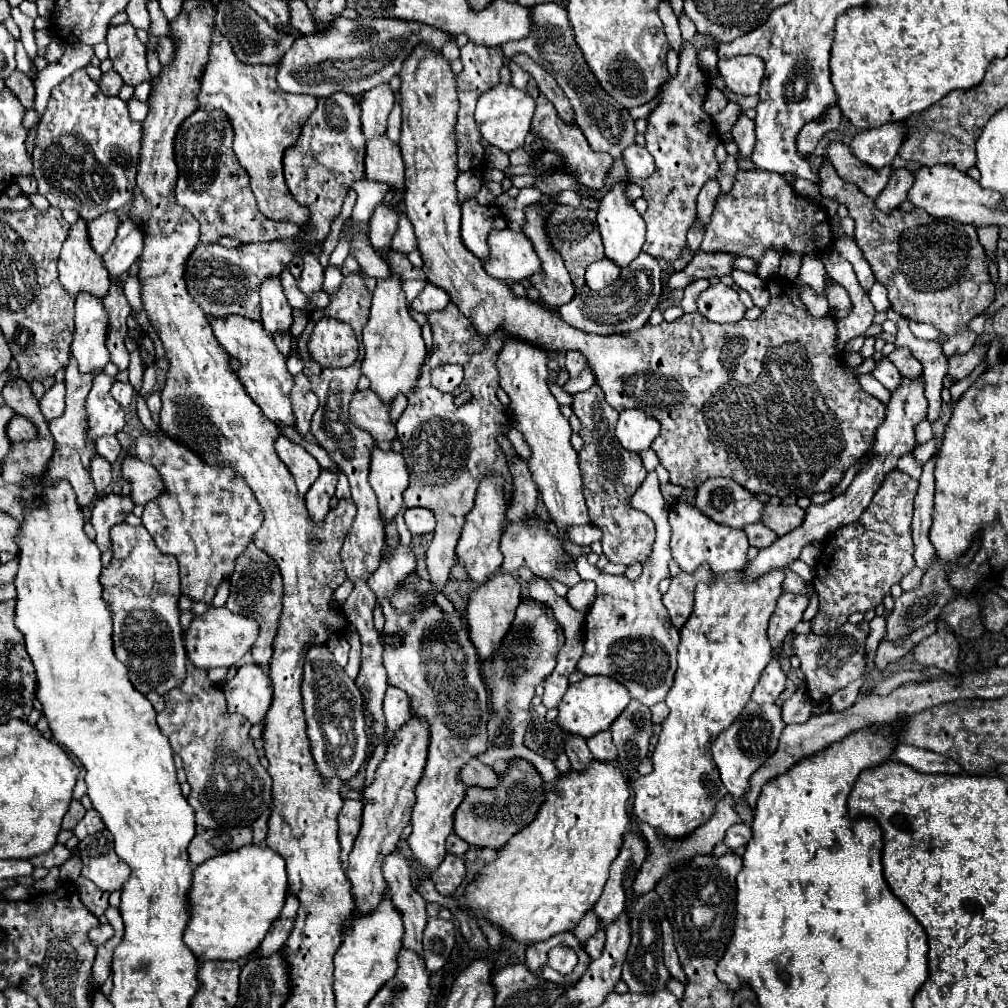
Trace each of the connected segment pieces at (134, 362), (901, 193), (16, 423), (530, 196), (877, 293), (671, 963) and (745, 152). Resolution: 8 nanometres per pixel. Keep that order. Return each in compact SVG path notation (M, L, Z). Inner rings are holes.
M139 350L131 352L127 372L129 372L129 382L131 382L131 386L133 386L135 390L141 390L141 378L143 378L143 370L145 370L145 362L141 360L141 352L139 352Z
M907 168L893 170L885 190L875 198L875 206L883 212L893 212L901 206L901 202L907 198L907 192L913 184L913 176Z
M13 416L9 426L7 426L7 434L11 438L11 442L23 442L23 440L35 440L37 438L37 426L23 416Z
M534 187L522 188L515 200L515 207L518 209L524 209L527 206L539 202L543 194Z
M875 282L873 284L873 288L869 290L869 298L871 298L871 302L873 302L873 306L875 306L877 312L885 312L889 308L887 290L885 290L885 286L881 282Z
M663 920L663 962L667 966L667 970L671 972L671 976L679 982L685 984L685 972L679 964L679 958L677 958L677 952L675 952L675 946L673 946L673 932L671 932L671 926L669 922Z
M739 114L737 122L733 124L731 134L733 134L733 140L739 146L739 156L747 158L753 152L753 146L755 146L755 126L753 126L753 120L747 118L745 114Z

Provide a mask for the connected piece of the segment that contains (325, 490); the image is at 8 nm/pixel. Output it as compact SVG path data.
M339 468L337 470L321 470L321 476L315 480L315 484L309 488L309 492L305 494L305 502L309 508L309 514L313 516L313 520L325 518L325 514L329 512L329 500L335 494L335 486L339 482Z

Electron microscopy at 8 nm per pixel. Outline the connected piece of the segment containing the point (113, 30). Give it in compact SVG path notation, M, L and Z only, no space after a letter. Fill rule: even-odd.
M129 22L109 26L107 46L109 46L109 58L113 60L113 68L115 72L121 74L125 84L137 86L149 80L145 44L139 42L135 28Z

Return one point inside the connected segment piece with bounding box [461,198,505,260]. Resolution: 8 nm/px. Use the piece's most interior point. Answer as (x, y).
(477, 222)

